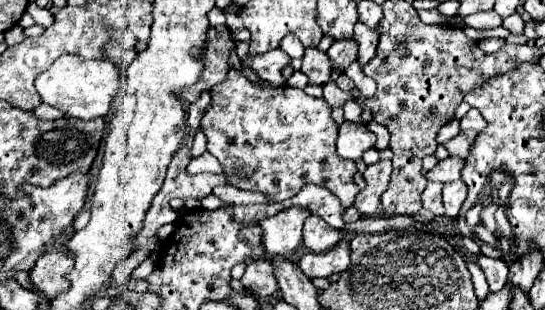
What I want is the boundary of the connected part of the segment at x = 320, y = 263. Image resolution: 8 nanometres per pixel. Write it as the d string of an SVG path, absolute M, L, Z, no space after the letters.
M343 240L333 250L321 254L305 254L299 260L299 268L307 278L329 278L331 274L339 274L349 266L349 244Z

